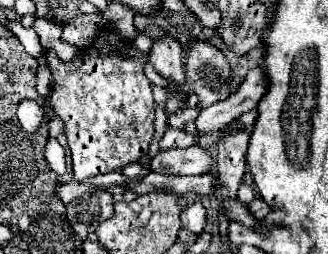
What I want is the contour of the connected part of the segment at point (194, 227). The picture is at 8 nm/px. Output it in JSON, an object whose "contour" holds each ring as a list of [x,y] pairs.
{"contour":[[[196,201],[182,211],[180,219],[182,219],[182,227],[190,229],[192,233],[200,233],[206,225],[206,209],[200,201]]]}

